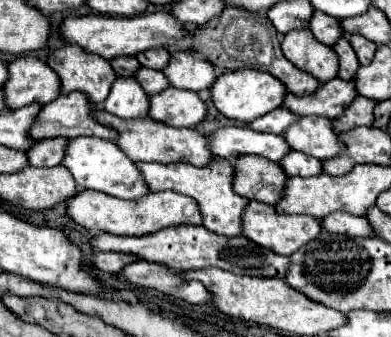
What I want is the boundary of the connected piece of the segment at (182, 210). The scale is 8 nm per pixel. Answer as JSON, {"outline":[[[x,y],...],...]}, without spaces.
{"outline":[[[83,190],[67,202],[67,214],[77,224],[85,226],[87,230],[109,232],[115,236],[145,236],[145,234],[157,232],[167,226],[201,224],[203,222],[203,216],[199,212],[195,198],[181,196],[177,192],[155,192],[155,194],[147,194],[147,198],[139,198],[139,200],[121,200],[115,196],[107,196],[103,192]]]}

